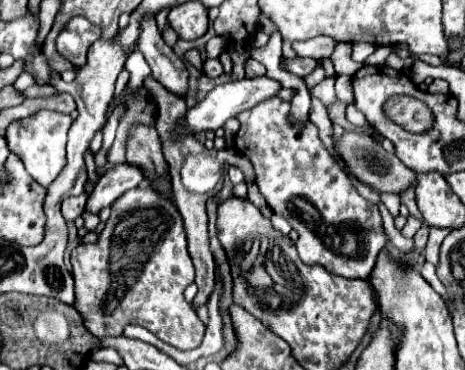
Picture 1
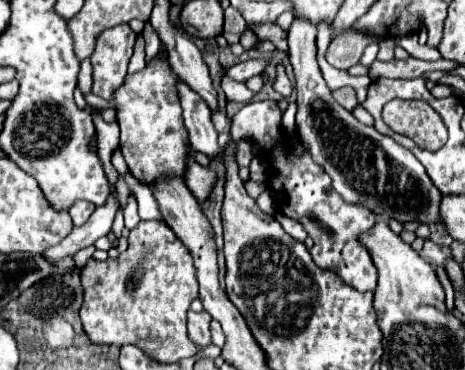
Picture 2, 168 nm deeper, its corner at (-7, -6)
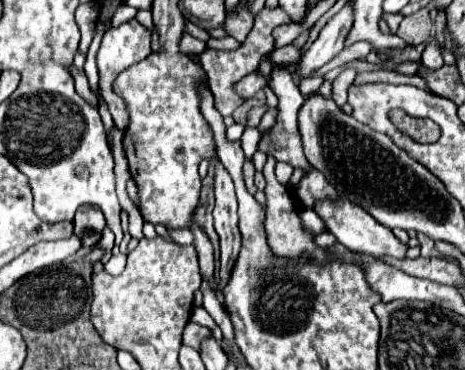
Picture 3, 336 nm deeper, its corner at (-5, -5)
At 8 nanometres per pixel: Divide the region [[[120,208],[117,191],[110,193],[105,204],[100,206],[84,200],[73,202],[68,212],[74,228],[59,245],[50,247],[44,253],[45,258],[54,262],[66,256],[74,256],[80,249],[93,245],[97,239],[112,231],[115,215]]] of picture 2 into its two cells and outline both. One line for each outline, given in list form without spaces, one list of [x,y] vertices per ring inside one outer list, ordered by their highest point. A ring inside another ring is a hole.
[[[110,193],[105,204],[96,206],[84,225],[74,227],[59,245],[50,247],[44,253],[45,258],[54,262],[66,256],[74,256],[80,249],[93,245],[97,239],[112,231],[115,215],[120,208],[119,193]]]
[[[78,200],[72,203],[69,207],[68,212],[71,216],[73,226],[80,227],[84,225],[89,220],[89,216],[93,213],[93,210],[96,208],[96,205],[89,203],[84,200]]]

